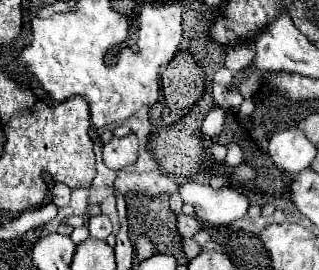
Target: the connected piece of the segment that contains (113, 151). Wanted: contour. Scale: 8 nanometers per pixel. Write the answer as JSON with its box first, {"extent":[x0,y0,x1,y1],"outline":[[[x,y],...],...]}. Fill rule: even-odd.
{"extent":[102,133,138,171],"outline":[[[134,133],[122,139],[114,137],[102,147],[102,153],[104,153],[104,163],[114,171],[134,165],[138,159],[138,137]]]}

